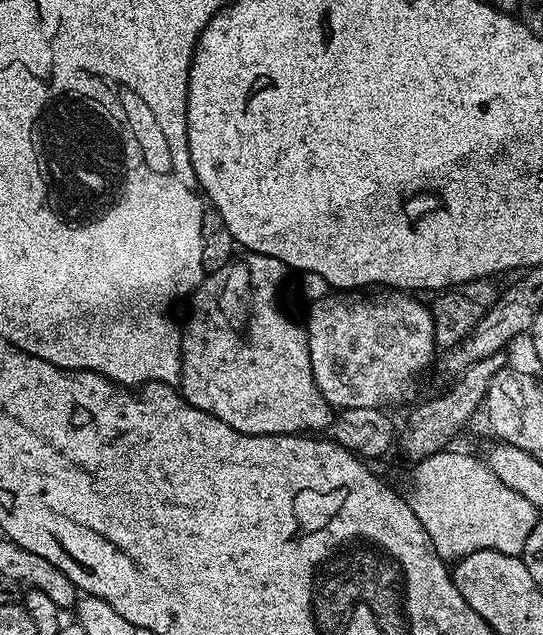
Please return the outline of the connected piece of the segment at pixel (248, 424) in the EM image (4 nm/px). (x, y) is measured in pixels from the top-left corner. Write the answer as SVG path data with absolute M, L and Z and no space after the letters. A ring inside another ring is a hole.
M243 253L243 254L240 254L240 255L239 255L239 256L238 256L238 257L235 257L235 258L232 258L232 260L231 260L231 262L229 262L229 263L227 263L227 264L226 264L226 265L224 265L224 266L223 266L223 267L222 267L222 268L221 268L221 270L220 270L220 271L213 271L213 272L210 272L210 274L208 274L208 275L207 275L207 276L206 276L206 278L204 278L204 280L203 280L203 282L202 282L202 283L200 283L200 284L199 284L199 286L198 286L198 288L197 288L197 290L196 290L196 291L195 291L195 292L194 292L194 295L193 295L193 298L192 298L192 299L191 299L191 300L190 300L190 303L191 303L191 302L192 302L192 303L191 303L191 311L192 311L192 315L191 315L191 335L192 335L192 339L191 339L191 335L190 335L190 337L187 337L187 338L184 338L184 340L183 340L183 374L182 374L182 376L181 376L181 394L182 394L182 396L183 396L183 398L184 398L184 399L186 399L186 400L187 400L187 402L189 402L189 403L192 403L192 404L193 404L193 405L194 405L194 406L195 406L195 407L196 407L196 408L197 408L197 409L201 409L201 410L202 410L202 411L208 411L208 412L209 412L209 414L211 414L211 415L212 415L212 416L213 416L213 417L217 417L217 418L218 418L218 419L220 419L220 420L221 420L221 421L225 421L225 425L229 425L229 426L230 426L230 427L232 427L232 428L233 428L233 429L237 429L237 430L238 430L238 431L240 431L240 432L241 432L241 433L245 433L245 434L246 434L246 435L298 435L298 434L300 434L300 433L323 433L323 432L326 432L326 431L327 431L327 430L328 430L328 428L330 428L330 427L331 427L331 426L332 426L332 422L333 422L333 408L332 408L332 406L331 406L331 404L330 404L330 403L327 403L327 402L326 402L326 401L325 401L325 397L324 397L324 396L323 396L323 395L322 395L322 394L321 394L321 392L320 392L320 391L319 391L319 390L318 390L318 389L317 389L317 385L316 385L316 384L315 384L315 378L314 378L314 377L313 377L313 369L312 369L312 368L311 368L311 358L310 358L310 357L309 357L309 345L308 345L308 344L307 344L307 332L306 332L306 330L305 330L305 327L304 327L304 324L303 324L303 323L302 323L302 322L300 322L300 320L299 320L299 323L298 323L298 318L296 318L296 316L295 316L295 315L294 315L294 314L292 314L292 315L291 315L291 316L290 316L290 317L288 317L288 318L287 318L287 319L233 319L233 315L229 315L229 311L209 311L209 309L221 309L221 307L223 307L223 309L227 309L227 307L225 307L225 305L229 305L229 301L231 301L231 305L233 305L233 301L239 301L239 299L241 299L241 283L245 283L245 275L247 275L247 271L245 271L245 267L249 267L249 269L251 269L251 265L249 265L249 253ZM223 279L227 279L227 283L229 283L229 279L231 279L231 289L237 289L237 291L227 291L227 289L223 289L223 283L225 283L225 281L223 281Z

